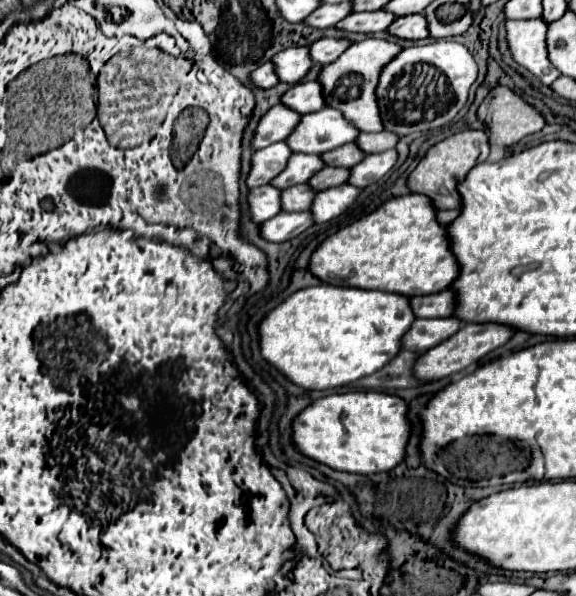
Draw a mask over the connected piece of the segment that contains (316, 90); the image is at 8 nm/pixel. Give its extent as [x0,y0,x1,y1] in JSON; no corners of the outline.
[283,81,327,115]

